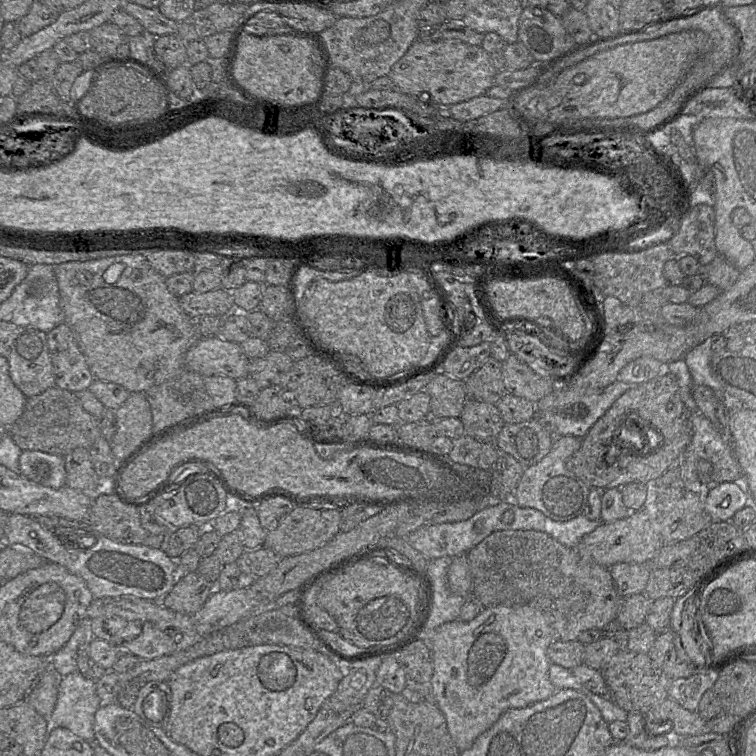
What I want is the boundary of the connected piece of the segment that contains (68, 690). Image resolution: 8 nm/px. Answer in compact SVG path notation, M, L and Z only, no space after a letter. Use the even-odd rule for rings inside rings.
M78 670L62 677L59 685L56 706L50 715L52 726L64 727L81 737L86 742L96 742L94 717L98 708L108 700L103 700L96 692L96 680L85 678Z

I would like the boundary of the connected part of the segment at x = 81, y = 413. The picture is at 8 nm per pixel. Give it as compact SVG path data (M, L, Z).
M55 385L41 394L26 398L22 414L11 426L6 428L12 440L22 451L41 451L59 456L65 456L75 448L89 449L101 436L100 420L83 409L75 393Z

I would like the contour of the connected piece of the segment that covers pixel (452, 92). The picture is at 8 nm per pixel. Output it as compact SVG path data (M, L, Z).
M416 40L393 65L388 76L397 90L415 97L428 97L427 101L436 107L450 107L484 95L494 85L497 72L491 64L490 55L481 46L469 45L459 40L439 40L432 43Z

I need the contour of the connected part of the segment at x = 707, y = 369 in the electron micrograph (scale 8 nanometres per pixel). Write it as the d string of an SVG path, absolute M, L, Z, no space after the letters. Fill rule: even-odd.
M707 339L689 351L684 356L684 359L691 373L694 384L705 385L718 393L722 393L723 387L712 374L712 355L711 340Z

